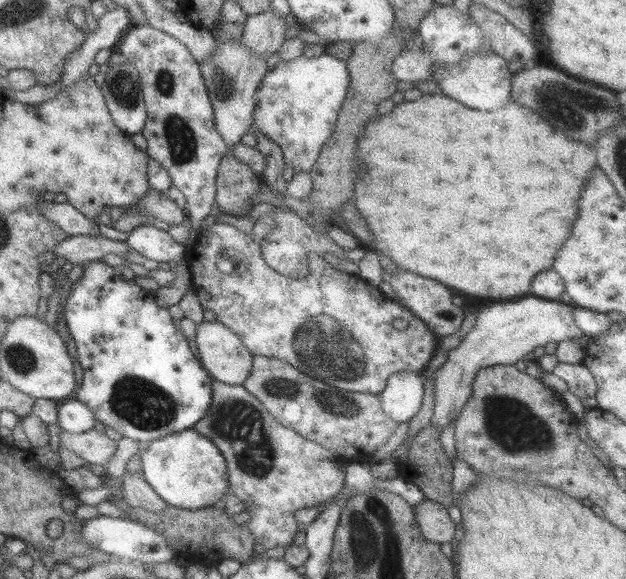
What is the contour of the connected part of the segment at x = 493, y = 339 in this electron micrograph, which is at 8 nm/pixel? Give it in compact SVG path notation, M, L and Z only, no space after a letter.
M527 294L516 302L490 302L480 304L475 314L473 328L462 338L460 344L448 351L448 357L434 372L434 414L429 424L442 430L444 426L458 416L467 402L476 372L485 367L514 365L526 358L533 349L546 343L560 343L561 340L576 338L583 333L574 325L572 304L558 300L548 300L537 295Z

